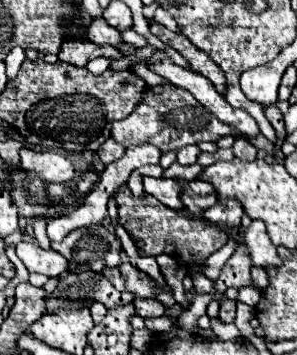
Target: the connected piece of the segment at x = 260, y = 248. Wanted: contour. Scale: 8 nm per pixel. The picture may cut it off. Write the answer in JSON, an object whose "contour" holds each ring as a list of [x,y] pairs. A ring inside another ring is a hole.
{"contour":[[[251,221],[251,225],[245,229],[245,243],[251,251],[253,265],[257,265],[257,267],[281,265],[277,247],[271,243],[263,221]]]}

